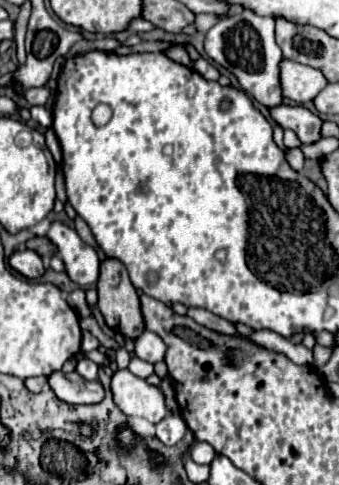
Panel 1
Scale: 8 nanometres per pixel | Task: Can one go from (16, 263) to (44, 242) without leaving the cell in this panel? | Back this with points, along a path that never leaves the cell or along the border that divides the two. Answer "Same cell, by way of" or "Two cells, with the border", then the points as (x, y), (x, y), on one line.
Two cells, with the border (24, 248), (36, 251), (36, 253), (38, 253), (38, 255), (40, 255), (41, 258), (45, 259)

